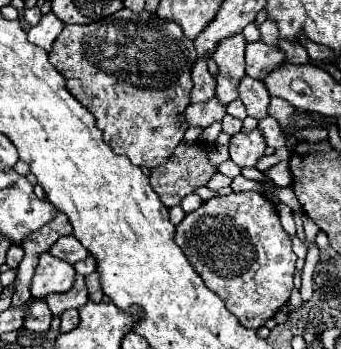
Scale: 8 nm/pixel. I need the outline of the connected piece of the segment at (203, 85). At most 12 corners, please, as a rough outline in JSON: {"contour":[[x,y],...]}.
{"contour":[[206,59],[192,69],[190,103],[214,97],[214,77]]}

